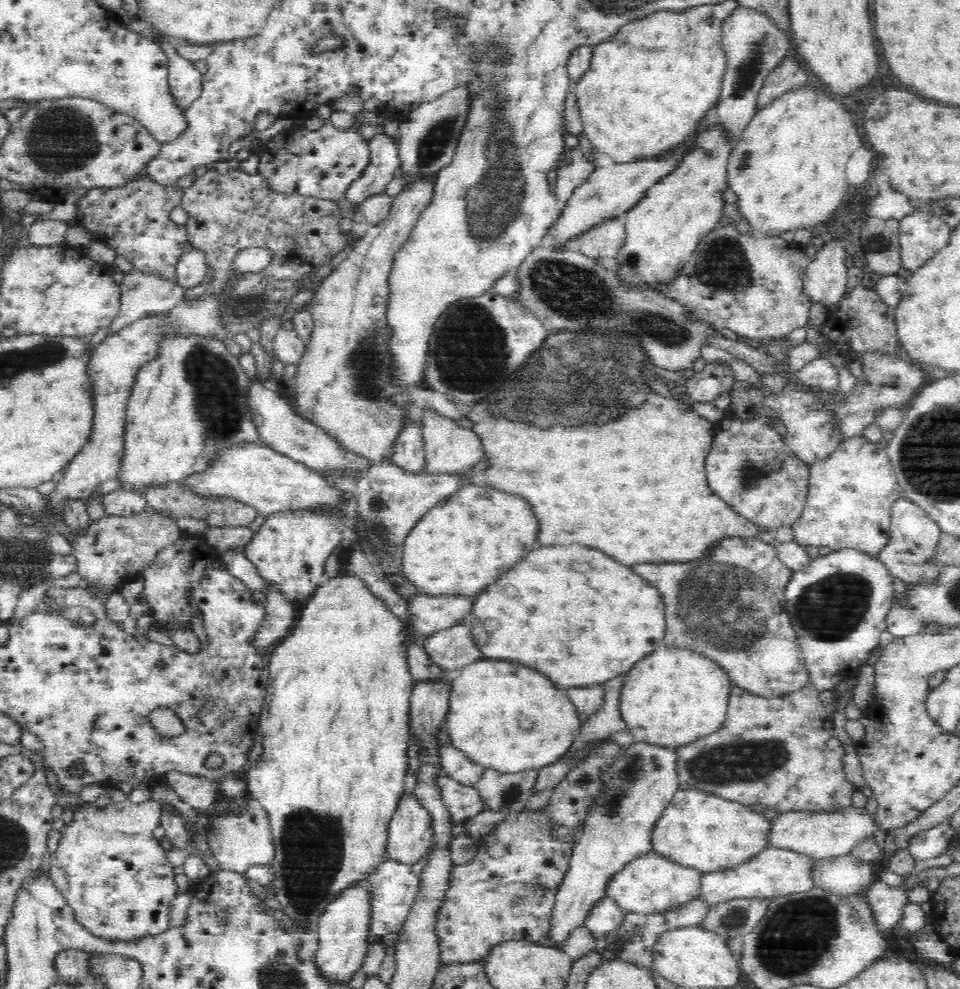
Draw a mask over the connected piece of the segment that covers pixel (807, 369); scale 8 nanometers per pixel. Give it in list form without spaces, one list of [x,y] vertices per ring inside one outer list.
[[[820,357],[801,366],[802,370],[791,371],[790,376],[812,390],[819,388],[825,392],[835,391],[838,387],[838,372],[824,357]]]

